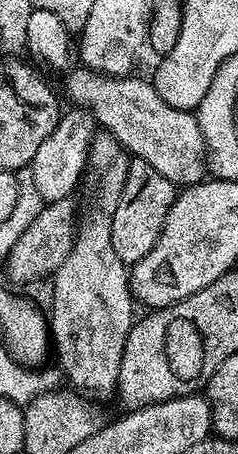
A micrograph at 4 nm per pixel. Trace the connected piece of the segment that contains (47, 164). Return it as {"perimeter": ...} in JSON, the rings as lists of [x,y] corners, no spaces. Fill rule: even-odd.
{"perimeter":[[[82,107],[70,108],[59,117],[56,128],[47,140],[40,144],[28,167],[28,175],[35,190],[33,193],[43,202],[55,202],[71,197],[80,178],[87,169],[90,145],[96,133],[93,114]]]}

